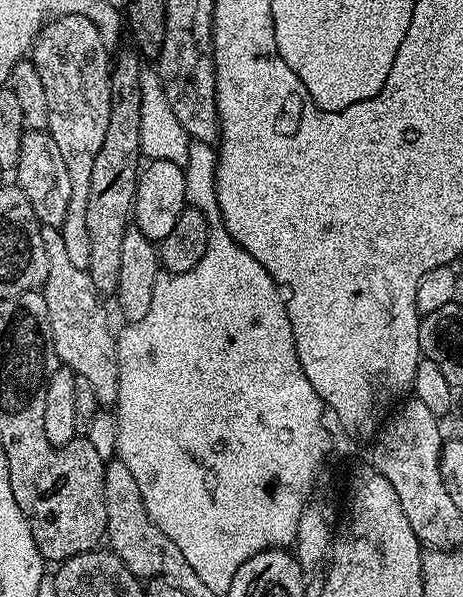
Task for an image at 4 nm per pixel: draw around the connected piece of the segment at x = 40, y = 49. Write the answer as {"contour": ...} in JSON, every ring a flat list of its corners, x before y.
{"contour":[[56,16,46,21,38,32,37,38,32,45,32,63,36,66,36,74,40,74,40,83,44,86,44,98,48,100,48,122,46,132,50,141,54,143,54,150,64,162,68,172,68,178,72,184,72,190,76,194,84,194,90,185,92,178,92,162,96,162,96,154,100,154,100,146,104,144,104,133,108,130,108,114,110,113,110,69,112,67,112,56,106,53,107,41,102,39,97,26,88,18,83,16]]}

